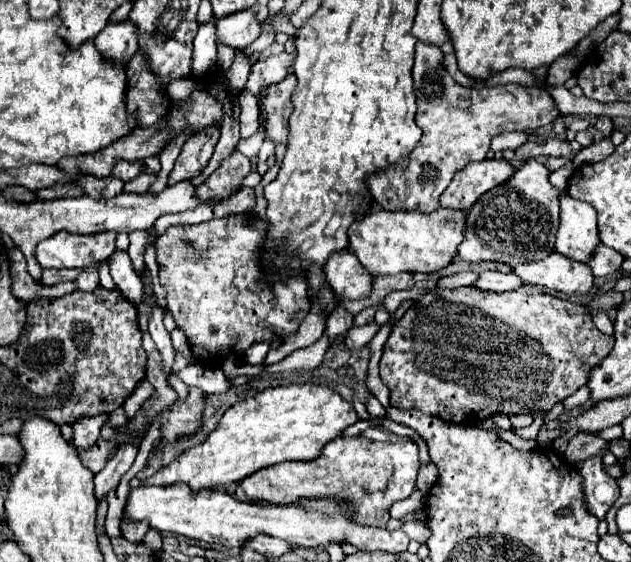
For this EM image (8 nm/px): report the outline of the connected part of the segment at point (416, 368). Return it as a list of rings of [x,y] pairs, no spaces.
[[[474,285],[468,287],[458,287],[458,289],[434,289],[430,293],[426,293],[426,297],[422,297],[420,301],[416,301],[416,307],[410,307],[400,321],[396,321],[396,325],[392,327],[388,341],[384,345],[384,353],[380,359],[380,377],[382,383],[390,389],[390,405],[398,407],[398,409],[418,409],[426,415],[434,415],[440,417],[444,421],[452,421],[452,423],[468,423],[470,425],[478,425],[482,423],[486,417],[492,417],[496,413],[506,413],[506,415],[514,415],[514,413],[544,413],[550,411],[558,401],[570,397],[572,393],[576,393],[582,385],[586,385],[588,377],[590,377],[590,369],[594,369],[596,365],[600,365],[600,361],[604,361],[608,357],[608,353],[614,347],[614,337],[604,335],[602,331],[598,331],[592,323],[590,311],[584,305],[560,299],[560,297],[552,297],[552,295],[544,295],[538,293],[532,287],[524,287],[524,289],[514,289],[514,291],[506,291],[506,293],[492,293],[492,291],[482,291],[476,289]]]

